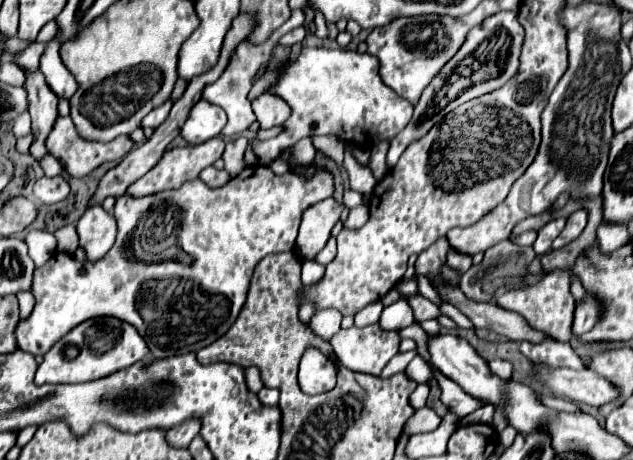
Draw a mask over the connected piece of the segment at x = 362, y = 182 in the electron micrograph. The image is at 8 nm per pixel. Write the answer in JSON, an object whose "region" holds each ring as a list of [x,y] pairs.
{"region":[[[345,154],[345,170],[349,172],[351,190],[357,190],[361,194],[371,194],[377,180],[373,178],[371,170],[367,166],[361,166],[353,154]]]}

